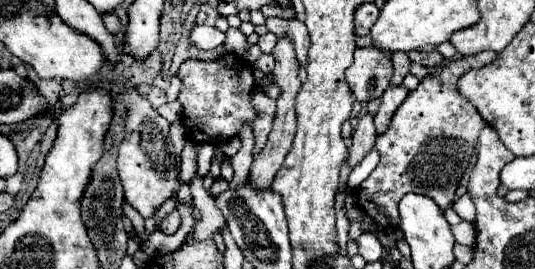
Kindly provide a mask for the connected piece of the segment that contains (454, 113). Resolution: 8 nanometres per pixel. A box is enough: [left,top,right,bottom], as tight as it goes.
[355,52,497,228]

